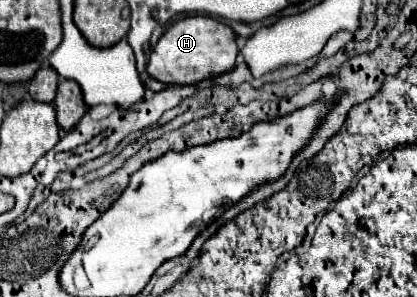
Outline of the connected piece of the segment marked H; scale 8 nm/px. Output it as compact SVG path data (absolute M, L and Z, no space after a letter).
M187 17L173 23L155 49L151 51L147 73L167 85L195 85L205 79L223 75L235 67L235 57L239 49L235 43L235 33L229 25L211 17Z

